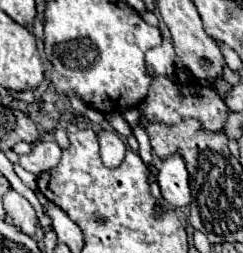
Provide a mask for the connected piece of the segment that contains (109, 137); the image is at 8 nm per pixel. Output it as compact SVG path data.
M102 130L98 134L100 140L100 154L102 154L102 162L108 168L116 168L126 154L126 144L120 140L120 136L114 130Z

